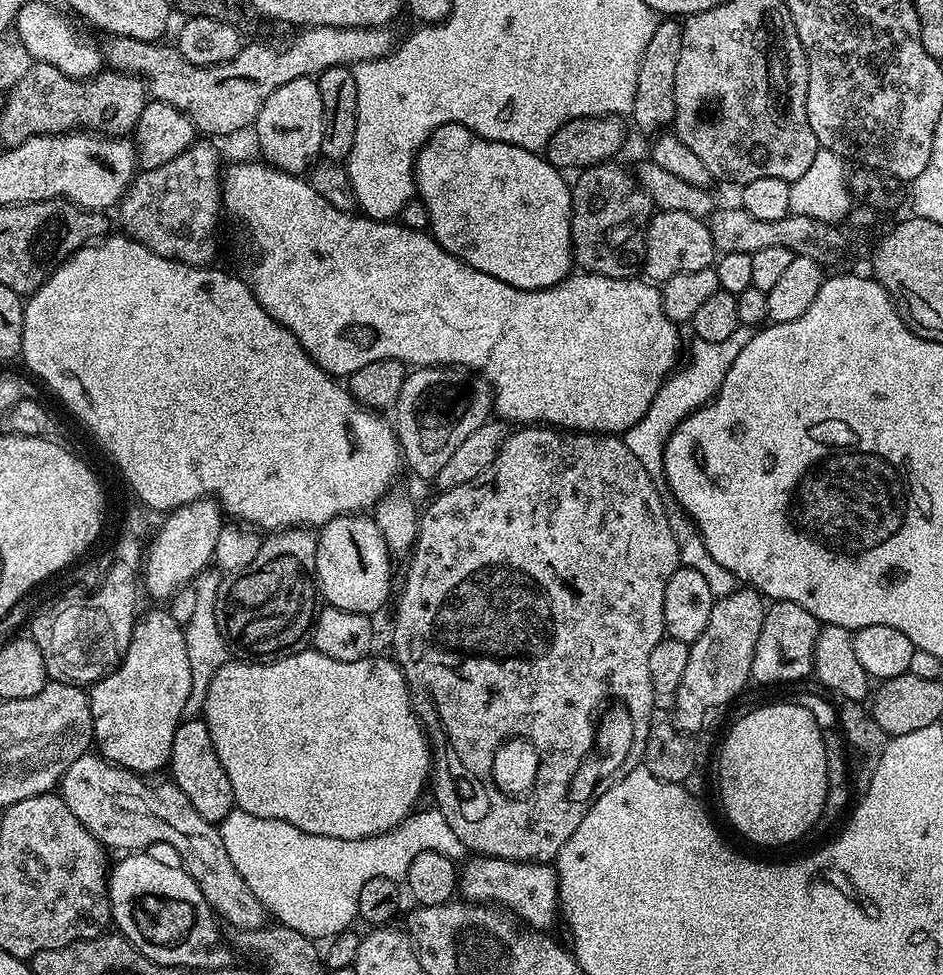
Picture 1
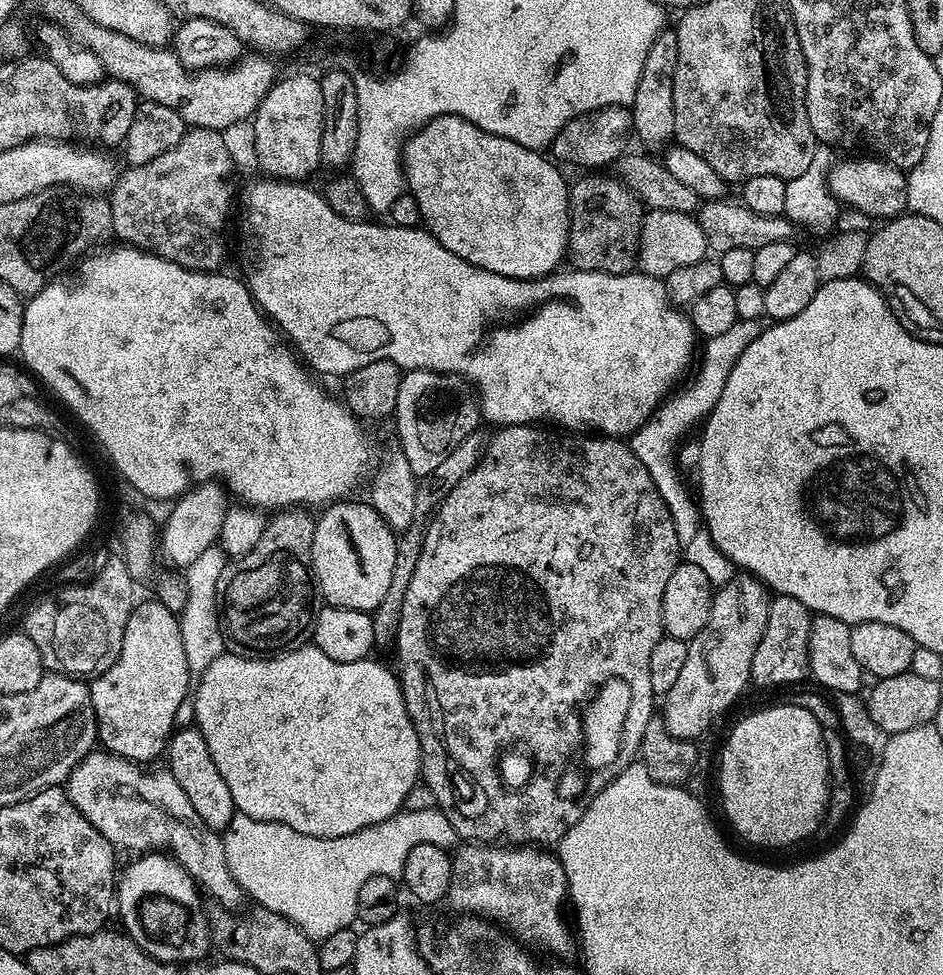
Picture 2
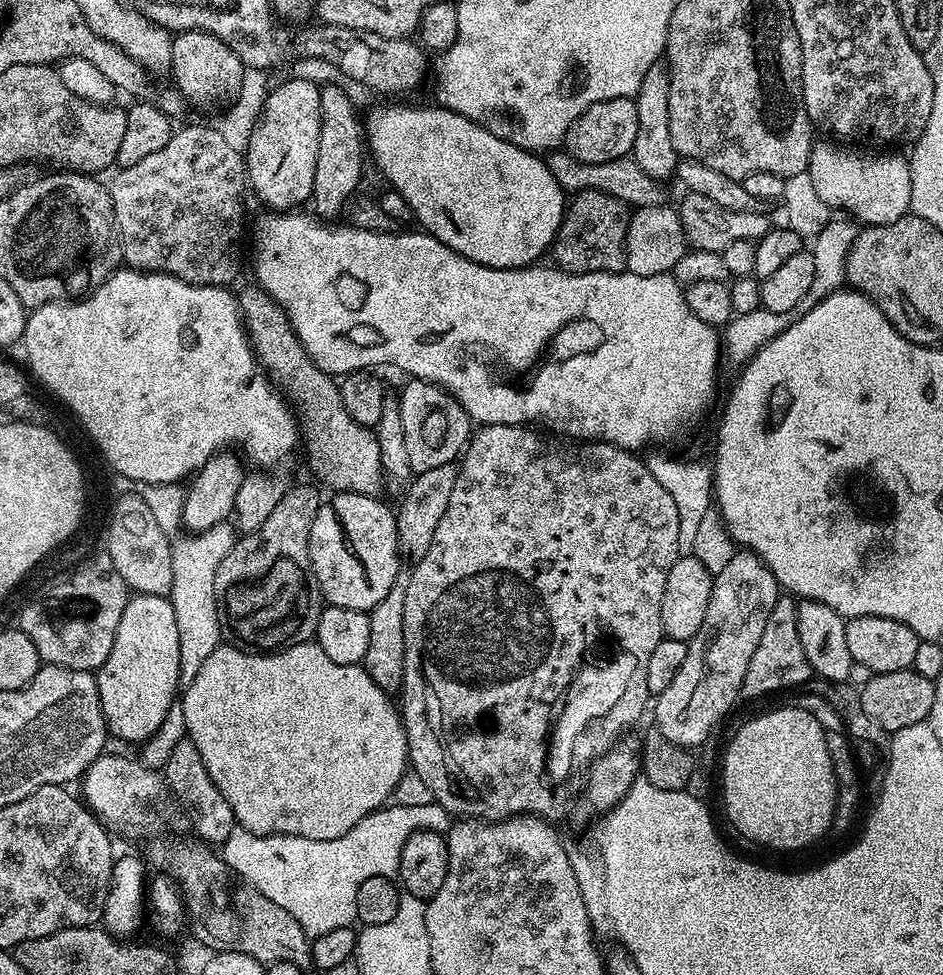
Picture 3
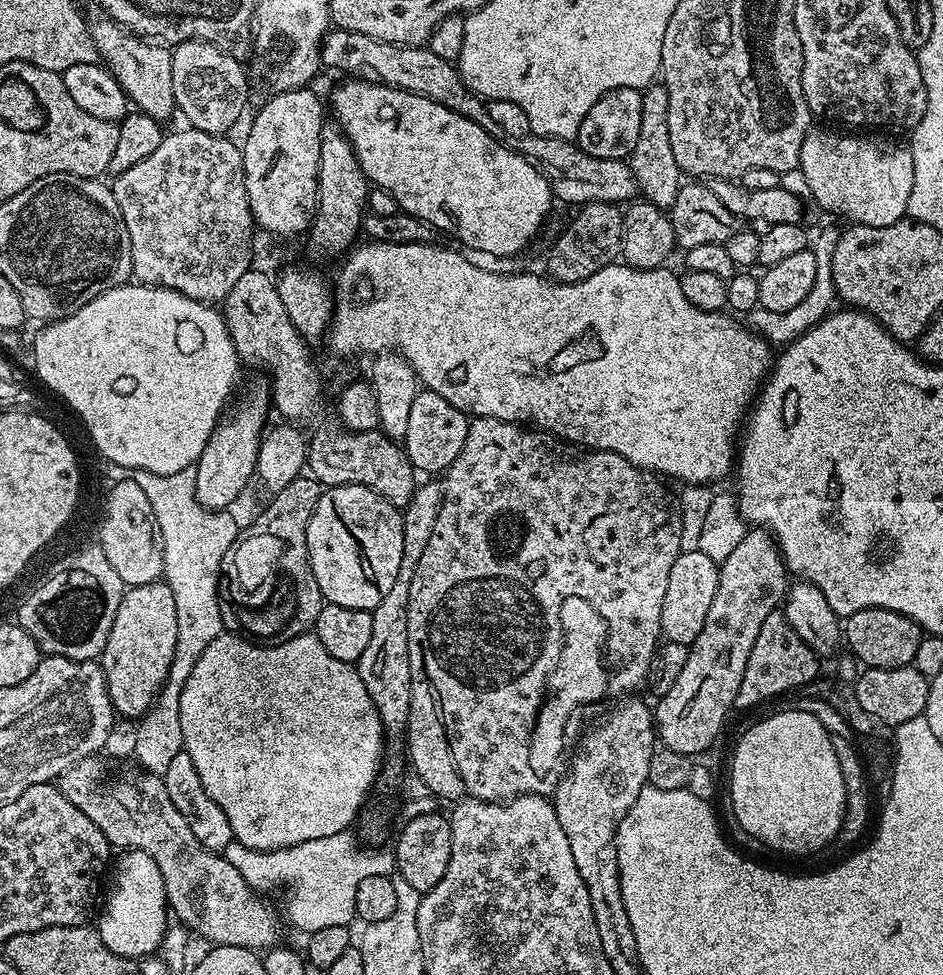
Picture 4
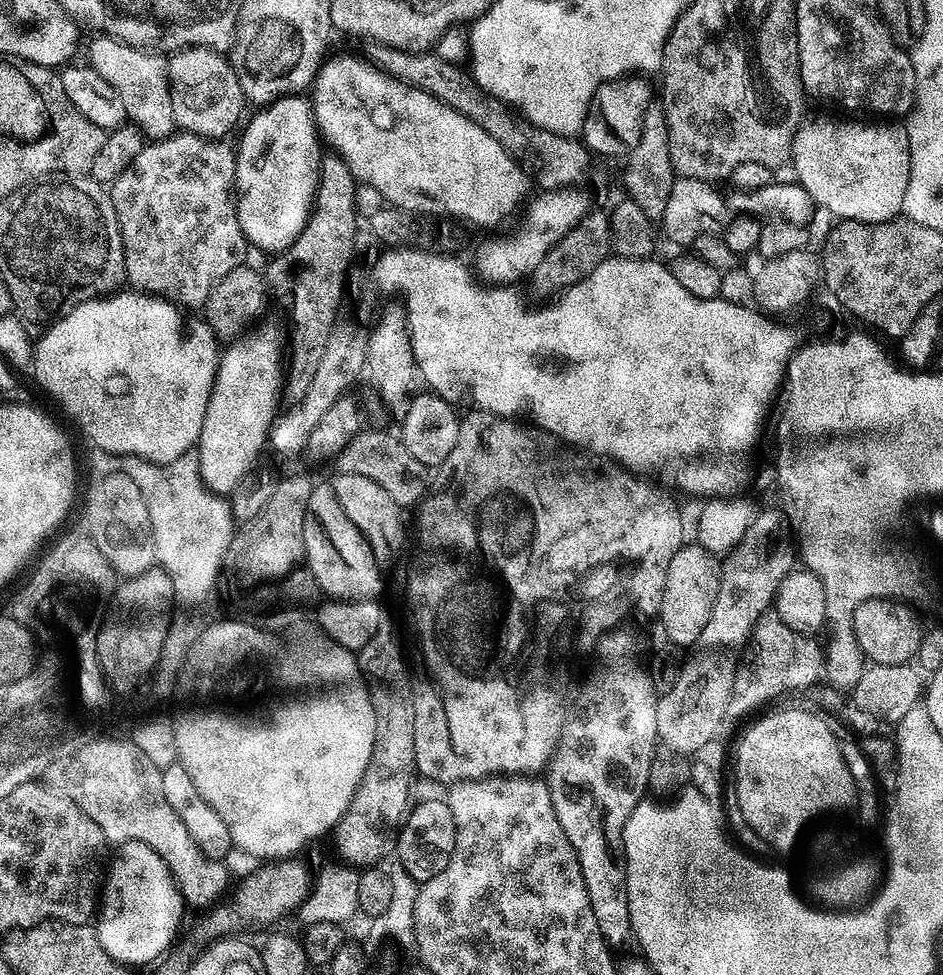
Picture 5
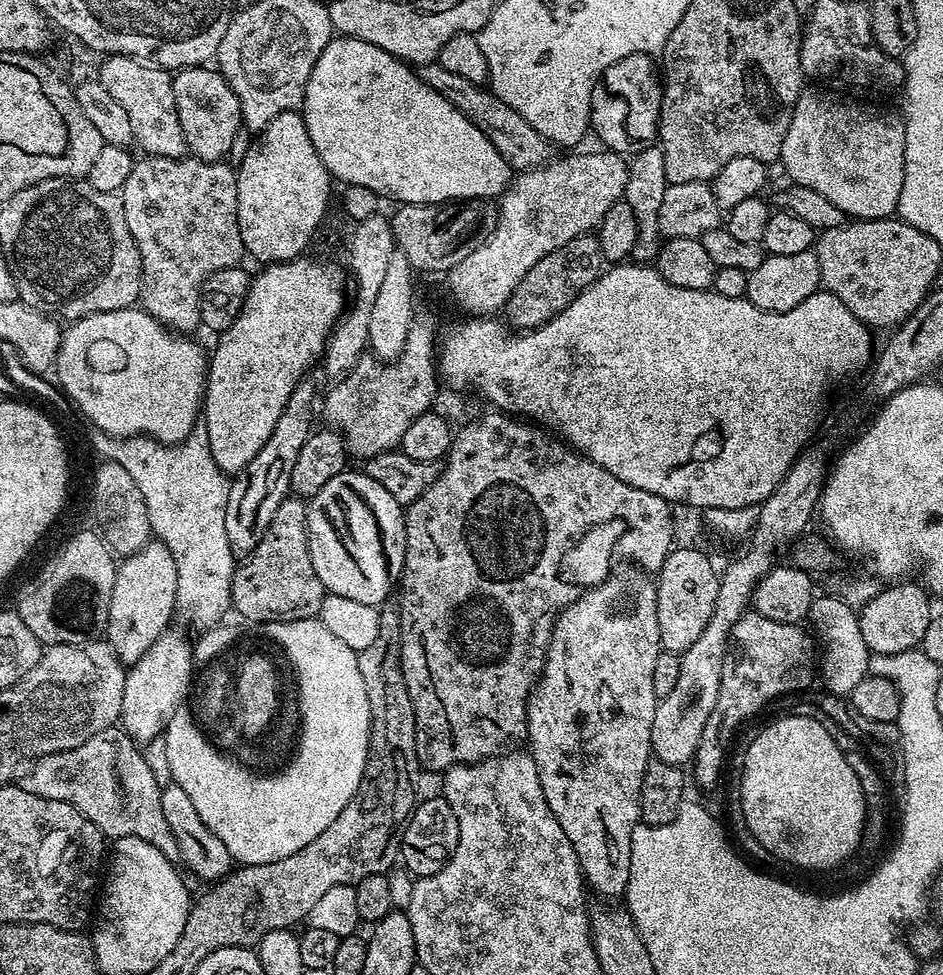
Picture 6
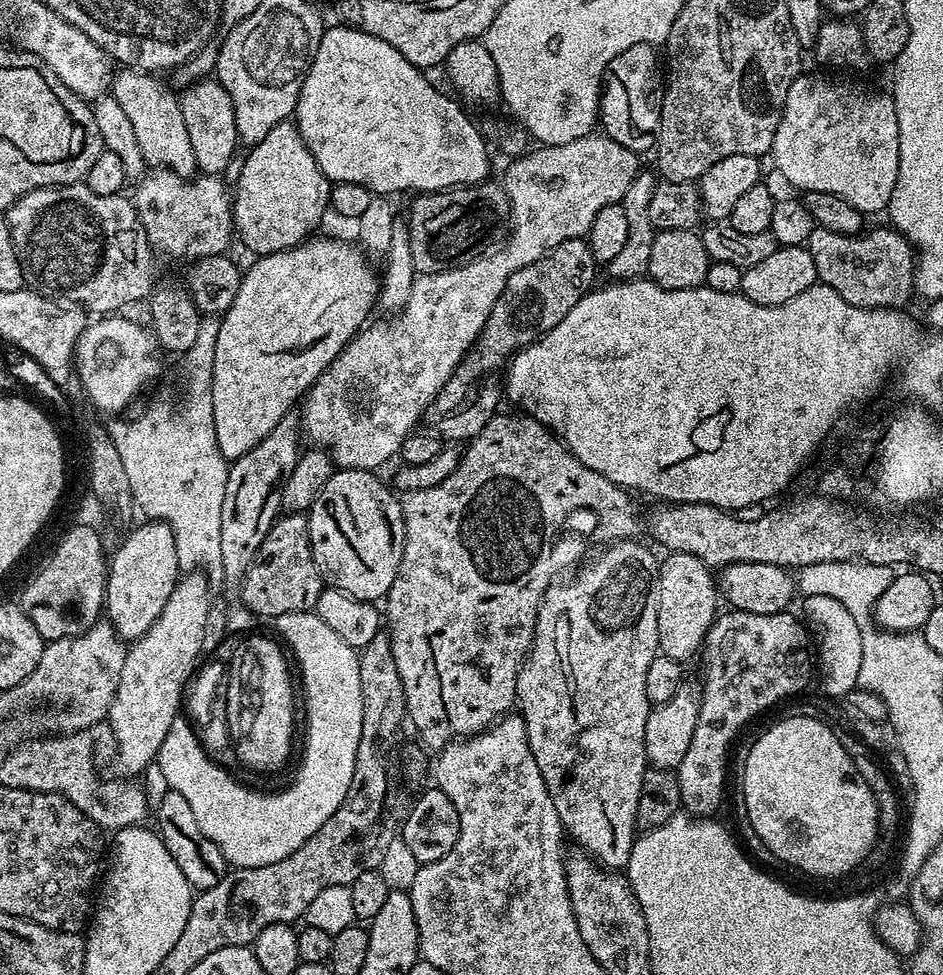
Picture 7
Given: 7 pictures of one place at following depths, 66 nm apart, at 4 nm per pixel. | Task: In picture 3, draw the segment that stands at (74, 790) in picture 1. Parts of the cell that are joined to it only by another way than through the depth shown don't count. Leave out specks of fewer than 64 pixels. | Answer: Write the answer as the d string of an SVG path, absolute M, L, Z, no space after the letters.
M103 754L85 770L83 803L92 809L96 819L109 829L128 836L150 836L161 830L168 818L164 809L166 781L159 771L147 768L139 759Z

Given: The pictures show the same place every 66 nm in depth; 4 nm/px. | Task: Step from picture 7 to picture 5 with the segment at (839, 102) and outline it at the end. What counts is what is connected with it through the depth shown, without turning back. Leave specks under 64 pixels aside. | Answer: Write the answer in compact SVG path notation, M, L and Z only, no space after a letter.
M816 116L801 123L792 139L791 163L798 183L821 209L840 220L877 224L897 219L906 208L906 186L910 186L910 138L900 122L867 124L864 120L839 120L836 116Z

